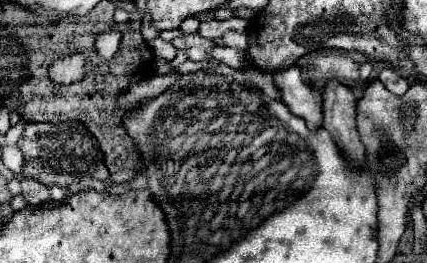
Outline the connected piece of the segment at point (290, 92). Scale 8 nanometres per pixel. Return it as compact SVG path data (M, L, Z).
M290 65L290 69L280 69L272 77L282 101L294 115L304 117L310 129L322 125L322 93L302 79L302 67Z

